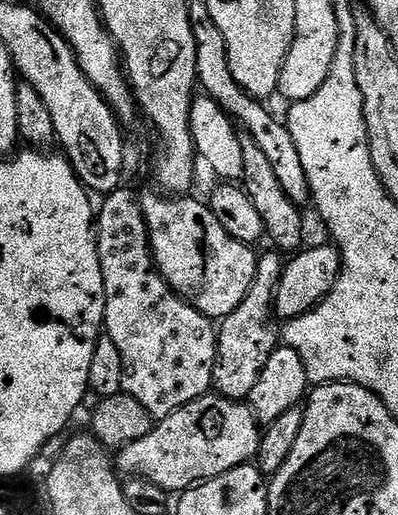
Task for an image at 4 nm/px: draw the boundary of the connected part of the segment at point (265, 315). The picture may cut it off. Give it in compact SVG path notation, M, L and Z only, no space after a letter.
M271 251L265 256L263 253L257 259L256 277L246 298L242 298L242 306L238 306L234 314L224 317L218 324L212 387L227 400L247 401L249 394L254 390L254 382L258 382L258 374L262 374L262 366L270 362L270 354L274 354L282 340L282 332L274 315L274 305L286 260L279 251Z

